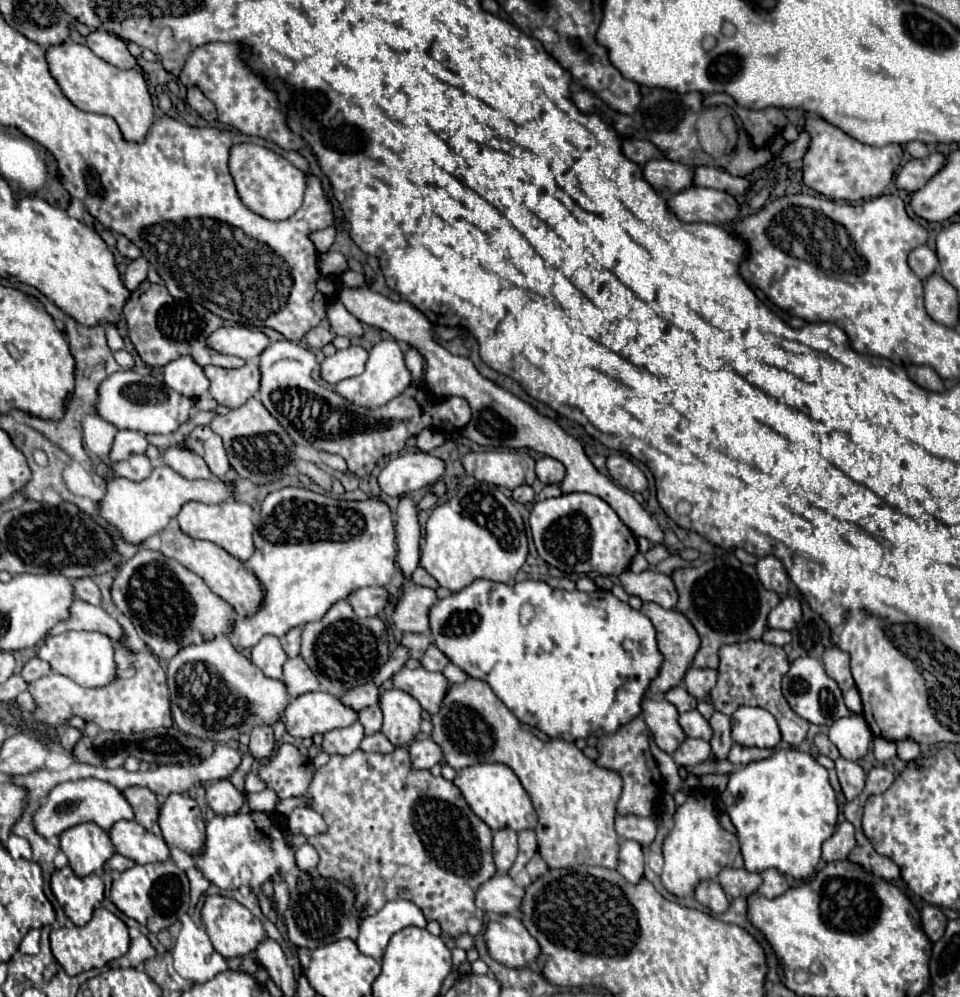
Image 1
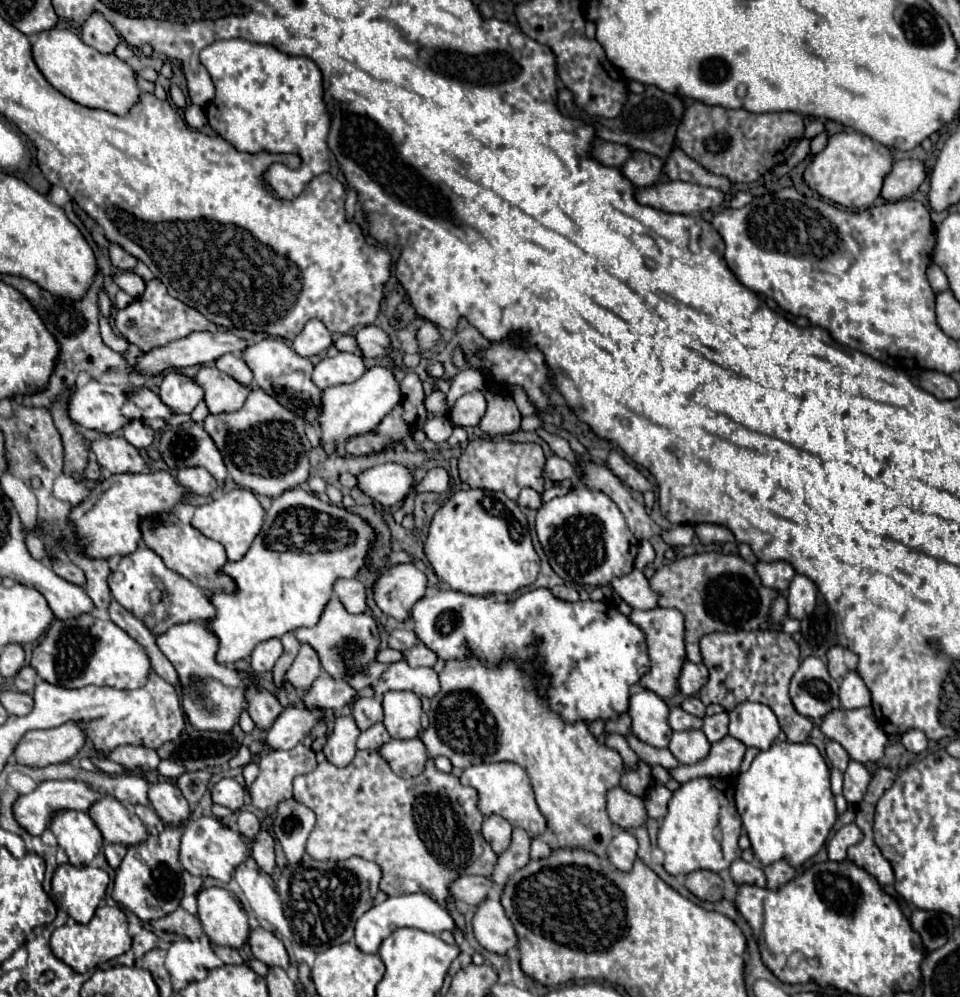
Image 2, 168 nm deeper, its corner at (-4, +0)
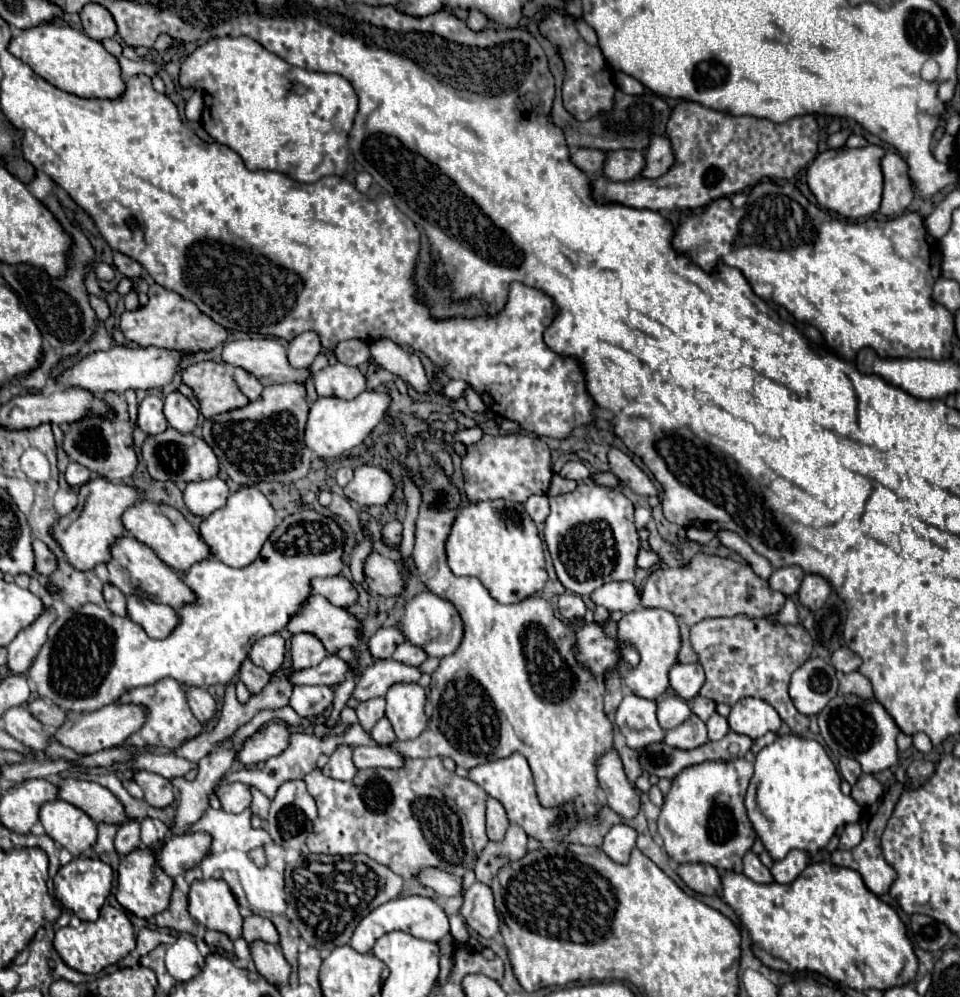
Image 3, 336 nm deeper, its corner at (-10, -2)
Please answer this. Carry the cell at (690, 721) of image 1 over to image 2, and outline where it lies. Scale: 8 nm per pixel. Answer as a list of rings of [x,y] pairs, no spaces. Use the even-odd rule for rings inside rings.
[[[680,706],[670,708],[668,714],[668,724],[672,730],[690,730],[690,728],[702,728],[702,720],[700,718],[692,718],[692,714],[684,712]]]

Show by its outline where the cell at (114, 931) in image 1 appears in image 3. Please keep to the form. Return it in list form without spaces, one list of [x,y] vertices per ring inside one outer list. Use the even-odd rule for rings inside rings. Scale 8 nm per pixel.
[[[104,904],[98,922],[82,922],[78,928],[60,928],[54,938],[54,948],[70,968],[82,974],[98,974],[102,968],[116,964],[118,960],[128,956],[136,948],[136,936],[128,914],[120,908]]]

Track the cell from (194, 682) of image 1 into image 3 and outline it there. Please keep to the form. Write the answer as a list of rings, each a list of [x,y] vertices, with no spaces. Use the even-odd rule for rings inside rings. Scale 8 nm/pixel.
[[[130,594],[128,598],[128,616],[138,622],[148,636],[154,640],[162,640],[162,636],[170,636],[174,632],[174,624],[178,624],[178,612],[166,604],[154,604],[148,598]]]

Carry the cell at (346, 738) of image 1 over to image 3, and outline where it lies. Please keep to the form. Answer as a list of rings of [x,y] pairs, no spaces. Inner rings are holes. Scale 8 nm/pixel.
[[[340,744],[330,756],[328,764],[322,768],[322,772],[336,780],[352,780],[354,774],[358,772],[358,768],[354,768],[354,762],[352,762],[352,752],[354,750],[348,744]]]

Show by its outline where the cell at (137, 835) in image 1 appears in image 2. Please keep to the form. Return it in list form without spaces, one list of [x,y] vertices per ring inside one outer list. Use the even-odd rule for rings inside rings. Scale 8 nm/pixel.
[[[104,794],[98,802],[94,802],[88,808],[88,814],[100,828],[106,842],[124,842],[126,846],[130,846],[132,842],[146,838],[146,830],[140,818],[136,818],[134,812],[126,810],[110,794]]]

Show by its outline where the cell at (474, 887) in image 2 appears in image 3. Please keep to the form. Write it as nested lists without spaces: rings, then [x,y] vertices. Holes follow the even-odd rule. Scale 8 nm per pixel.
[[[426,868],[426,870],[422,870],[416,876],[416,880],[422,886],[428,886],[428,888],[436,890],[442,896],[458,896],[458,894],[464,892],[462,878],[458,878],[454,874],[448,874],[448,872],[442,872],[438,868]]]

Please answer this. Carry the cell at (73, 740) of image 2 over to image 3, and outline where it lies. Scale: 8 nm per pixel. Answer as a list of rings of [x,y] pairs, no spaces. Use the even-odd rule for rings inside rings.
[[[108,704],[106,708],[98,708],[98,712],[88,712],[88,714],[82,714],[80,718],[76,718],[76,720],[66,720],[60,728],[56,728],[52,740],[60,742],[66,748],[82,752],[82,754],[94,754],[94,752],[102,752],[104,748],[124,744],[124,740],[130,734],[134,734],[144,724],[144,720],[146,720],[146,714],[140,706]]]

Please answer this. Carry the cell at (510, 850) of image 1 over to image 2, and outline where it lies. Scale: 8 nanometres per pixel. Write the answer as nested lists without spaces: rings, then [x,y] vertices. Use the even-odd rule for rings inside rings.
[[[490,814],[484,818],[482,836],[486,838],[486,842],[490,842],[490,846],[496,854],[502,854],[508,848],[510,834],[512,834],[512,826],[498,814]]]

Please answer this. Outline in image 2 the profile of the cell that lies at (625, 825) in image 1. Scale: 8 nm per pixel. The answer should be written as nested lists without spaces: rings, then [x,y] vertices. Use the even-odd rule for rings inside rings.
[[[620,786],[608,790],[606,804],[608,804],[610,820],[624,830],[634,828],[634,826],[642,826],[646,822],[646,810],[644,810],[642,798],[626,792]]]

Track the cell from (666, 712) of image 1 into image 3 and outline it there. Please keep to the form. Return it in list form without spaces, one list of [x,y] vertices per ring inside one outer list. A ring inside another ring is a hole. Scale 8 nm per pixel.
[[[634,694],[624,696],[622,704],[616,710],[616,724],[626,736],[630,748],[642,750],[646,744],[664,742],[664,730],[656,720],[656,702],[646,700]]]

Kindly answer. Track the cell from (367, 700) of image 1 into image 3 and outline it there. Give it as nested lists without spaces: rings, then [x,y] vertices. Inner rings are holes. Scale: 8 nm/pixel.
[[[294,686],[290,706],[302,718],[314,718],[322,714],[334,700],[332,686]]]

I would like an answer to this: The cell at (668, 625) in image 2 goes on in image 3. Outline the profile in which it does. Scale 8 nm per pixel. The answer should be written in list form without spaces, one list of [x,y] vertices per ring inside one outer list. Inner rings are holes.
[[[642,608],[642,610],[636,610],[636,612],[622,616],[622,620],[618,622],[618,638],[620,638],[620,642],[634,644],[642,656],[642,660],[636,668],[620,664],[620,672],[622,672],[622,678],[628,684],[628,688],[636,696],[642,696],[648,700],[660,698],[670,686],[668,672],[678,662],[678,648],[680,648],[678,618],[666,610]]]

